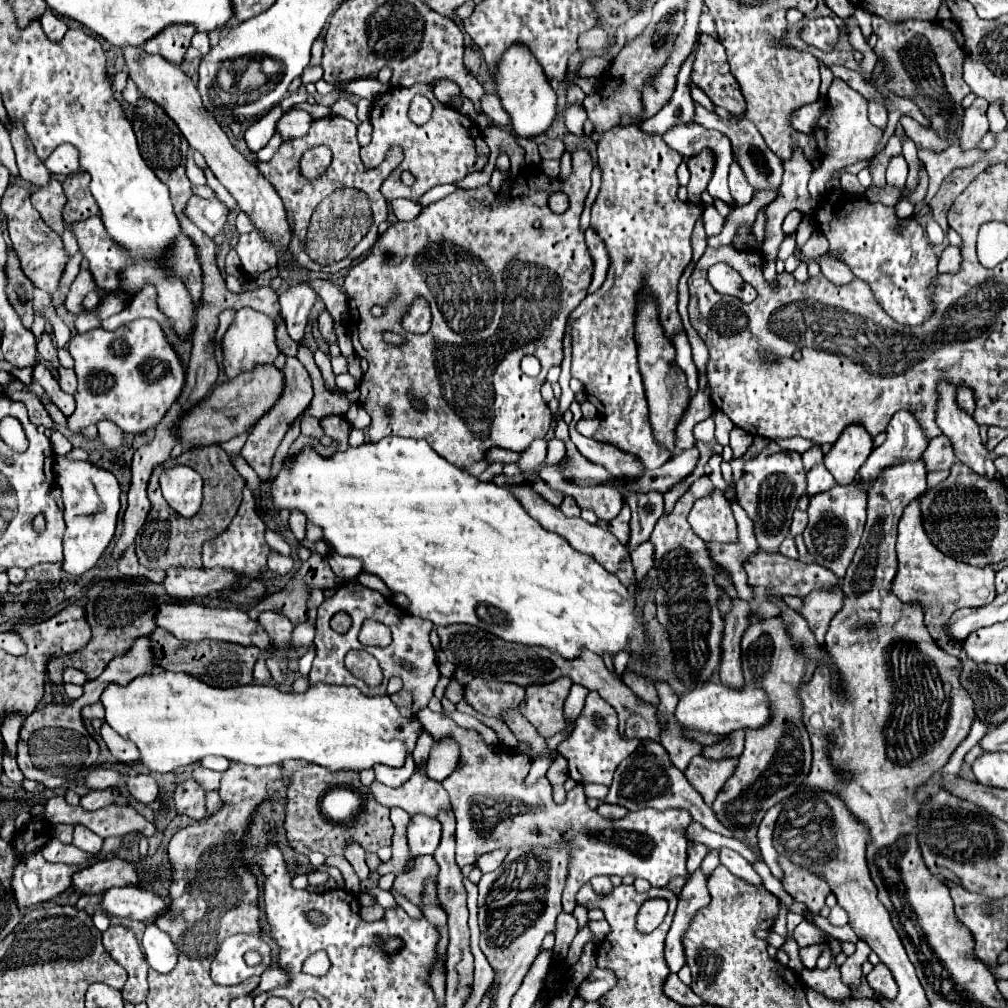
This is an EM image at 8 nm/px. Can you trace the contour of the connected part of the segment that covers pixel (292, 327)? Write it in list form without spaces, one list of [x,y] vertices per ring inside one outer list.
[[[299,284],[279,294],[281,300],[281,316],[287,324],[287,334],[300,342],[305,335],[305,326],[309,322],[309,312],[317,294],[309,284]]]

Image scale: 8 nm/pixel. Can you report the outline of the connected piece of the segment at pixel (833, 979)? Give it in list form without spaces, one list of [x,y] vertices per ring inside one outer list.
[[[834,955],[832,956],[832,961],[828,969],[817,969],[814,973],[814,970],[804,967],[800,976],[805,984],[817,990],[817,992],[821,992],[821,994],[825,994],[825,996],[829,996],[833,1000],[845,1000],[852,997],[851,990],[841,982],[841,974],[836,965],[835,957]]]

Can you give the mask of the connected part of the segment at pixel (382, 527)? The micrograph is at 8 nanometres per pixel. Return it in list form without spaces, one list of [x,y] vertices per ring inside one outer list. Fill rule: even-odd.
[[[389,436],[389,438],[383,438],[377,444],[369,442],[369,444],[361,444],[357,448],[349,448],[347,452],[337,452],[331,458],[321,458],[313,448],[305,448],[297,458],[285,460],[279,476],[271,484],[271,500],[273,500],[273,504],[277,508],[289,508],[289,510],[299,508],[301,512],[305,512],[305,516],[313,524],[319,524],[323,528],[325,540],[329,544],[333,544],[337,554],[359,558],[363,562],[363,566],[365,566],[365,572],[379,576],[387,584],[387,588],[391,588],[393,592],[401,592],[401,594],[405,594],[409,598],[409,602],[411,602],[409,614],[425,618],[425,620],[431,620],[437,626],[469,624],[469,626],[475,626],[479,630],[491,632],[493,636],[497,636],[497,638],[501,638],[505,642],[517,642],[517,644],[525,644],[525,646],[541,646],[541,648],[561,656],[563,660],[579,658],[583,648],[591,650],[591,652],[597,652],[599,656],[605,656],[605,654],[615,656],[615,654],[627,650],[631,656],[637,656],[641,660],[647,660],[647,658],[651,658],[655,654],[655,648],[651,646],[651,638],[645,632],[645,618],[643,618],[641,612],[635,610],[635,604],[637,604],[635,596],[631,596],[627,592],[627,588],[617,580],[617,576],[607,572],[591,556],[573,550],[563,536],[545,530],[535,518],[531,518],[525,512],[521,502],[507,488],[499,488],[493,482],[485,484],[485,482],[477,480],[475,476],[463,472],[461,468],[449,464],[425,440]],[[483,604],[489,608],[489,614],[493,618],[491,624],[483,624],[483,622],[477,620],[477,606],[483,606]]]

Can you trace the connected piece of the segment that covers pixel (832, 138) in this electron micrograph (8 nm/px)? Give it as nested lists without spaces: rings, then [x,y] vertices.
[[[835,78],[829,86],[829,94],[827,94],[827,108],[823,110],[821,118],[817,120],[817,126],[813,130],[813,136],[817,140],[817,148],[823,160],[823,166],[817,168],[811,174],[811,182],[809,182],[809,192],[813,198],[821,198],[825,192],[825,182],[831,178],[833,172],[851,166],[855,162],[867,160],[875,146],[881,140],[881,130],[877,126],[873,126],[867,118],[867,100],[855,92],[853,88],[849,88],[843,80]]]

